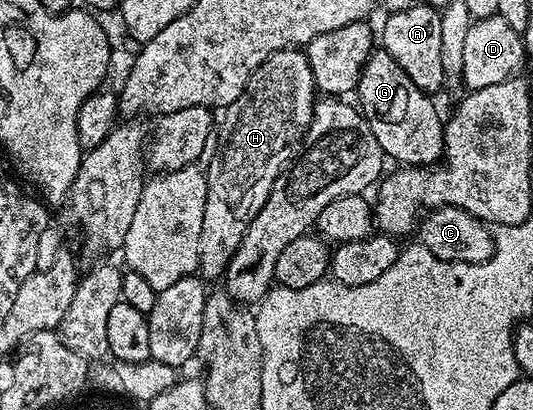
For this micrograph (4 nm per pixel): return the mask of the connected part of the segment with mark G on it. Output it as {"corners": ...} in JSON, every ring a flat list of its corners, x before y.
{"corners":[[372,51,359,78,358,95,358,110,367,120,373,137,377,137,377,145,381,145,384,156,391,158,392,155,396,164,408,167,425,167,442,160,444,120,439,119,439,111,431,100,434,98,409,81,409,73,393,61,388,51]]}

